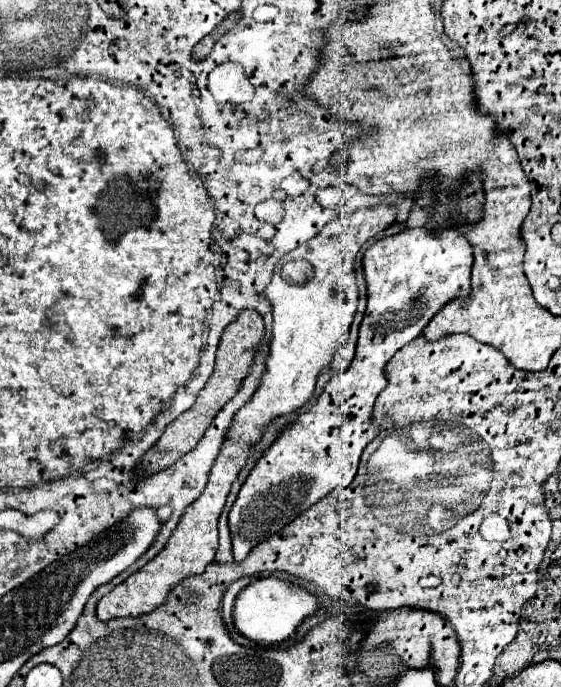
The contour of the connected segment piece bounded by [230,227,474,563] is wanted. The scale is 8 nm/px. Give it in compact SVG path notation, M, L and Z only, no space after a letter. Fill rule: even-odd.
M426 227L422 229L406 229L404 233L384 237L376 241L370 249L366 249L362 259L362 269L368 287L368 309L364 313L364 321L360 325L360 337L356 355L350 367L338 375L334 375L316 405L312 405L306 413L298 415L272 445L264 451L264 455L256 461L250 475L246 477L240 493L230 509L230 537L232 537L232 553L234 561L242 563L252 547L266 541L270 535L282 531L288 523L292 523L300 513L312 507L316 501L326 497L332 489L344 489L352 483L360 455L364 447L380 433L380 429L372 423L372 407L378 393L386 387L384 365L392 359L392 355L422 335L424 327L430 319L452 299L466 297L470 293L470 271L472 271L474 255L472 245L464 235L456 231L440 231L440 235L430 233Z

